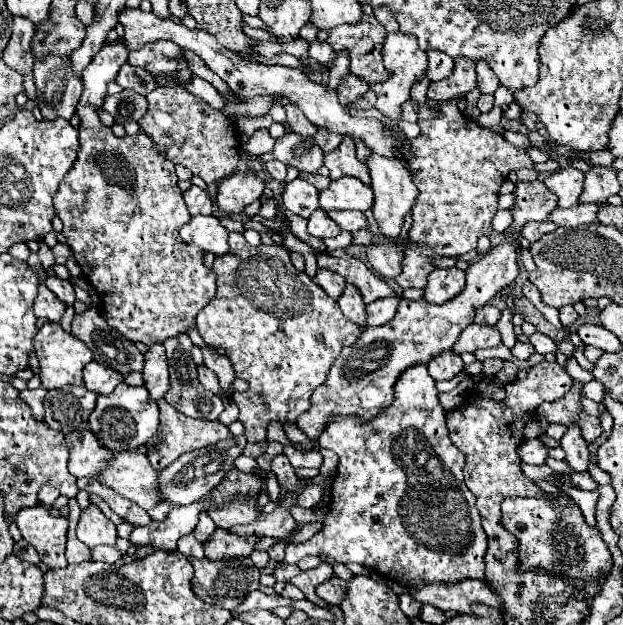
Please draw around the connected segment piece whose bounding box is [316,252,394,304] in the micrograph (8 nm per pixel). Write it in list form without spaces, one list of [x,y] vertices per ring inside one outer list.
[[[318,254],[318,268],[326,268],[332,270],[340,276],[344,276],[344,280],[352,286],[358,288],[358,292],[362,294],[364,302],[370,304],[378,298],[386,298],[386,296],[394,296],[394,290],[376,274],[372,274],[364,262],[356,260],[354,256],[328,256],[328,254]]]

